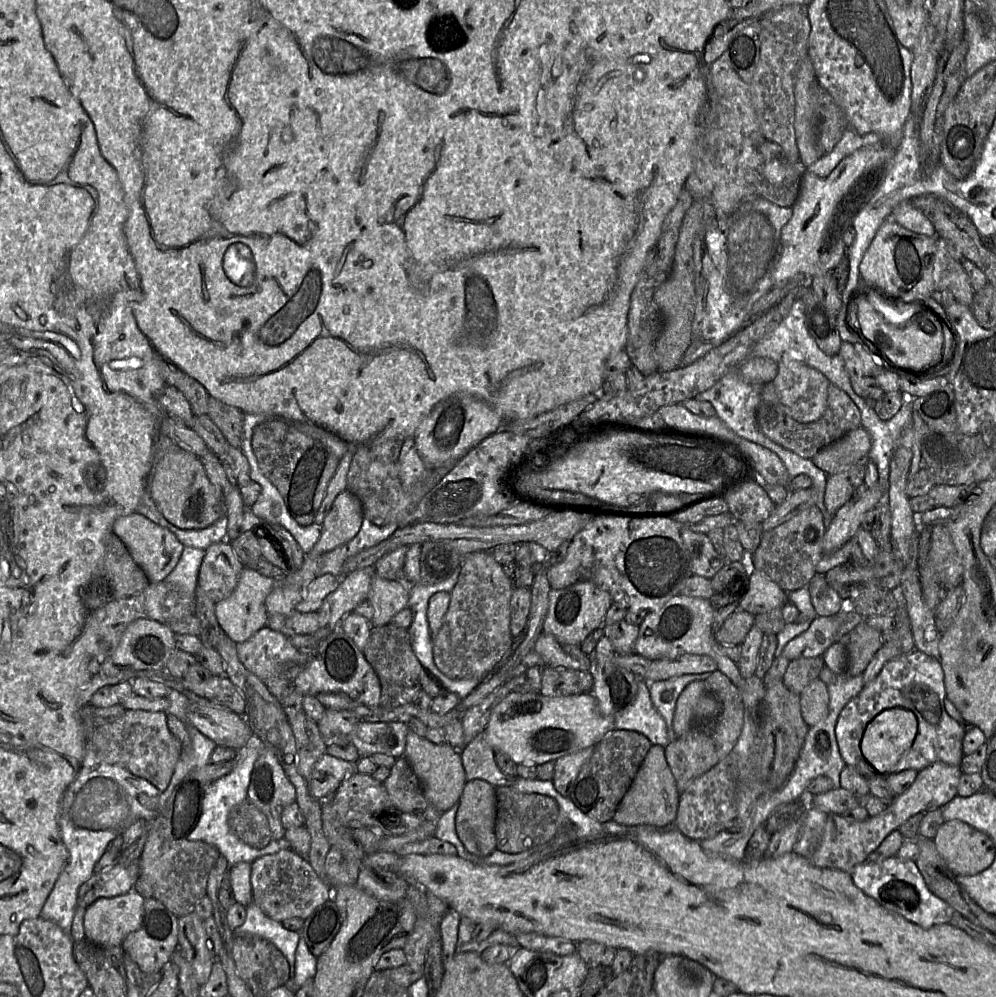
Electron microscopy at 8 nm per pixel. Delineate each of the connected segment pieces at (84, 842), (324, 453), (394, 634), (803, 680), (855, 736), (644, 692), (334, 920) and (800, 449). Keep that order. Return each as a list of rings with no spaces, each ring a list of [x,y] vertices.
[[[170,689],[166,698],[169,700],[169,707],[165,713],[172,714],[185,723],[192,741],[193,753],[180,755],[174,773],[164,790],[160,790],[147,779],[132,774],[124,767],[104,762],[93,748],[88,747],[78,775],[62,796],[58,824],[69,858],[39,917],[55,923],[70,936],[78,890],[94,874],[95,864],[106,852],[109,842],[122,835],[135,821],[144,820],[148,823],[155,819],[162,812],[174,787],[191,770],[209,764],[210,756],[217,746],[188,720],[187,709],[191,700],[186,695]]]
[[[275,417],[256,426],[252,447],[263,475],[277,487],[291,516],[301,526],[314,523],[339,461],[326,439],[331,432],[310,422]]]
[[[392,624],[382,627],[372,626],[369,639],[362,653],[380,680],[380,706],[395,708],[413,703],[422,690],[423,667],[412,649],[408,629],[396,627]]]
[[[823,655],[792,660],[782,681],[791,692],[800,695],[811,681],[819,677],[824,665]]]
[[[917,649],[887,662],[878,675],[865,684],[857,696],[842,709],[836,724],[840,754],[846,765],[854,767],[866,778],[883,778],[906,769],[918,772],[935,762],[960,766],[963,739],[968,726],[953,719],[946,711],[944,671],[939,658]]]
[[[638,679],[638,690],[634,702],[614,716],[617,730],[632,730],[646,736],[652,745],[666,748],[670,743],[665,720],[651,700],[649,682]]]
[[[333,896],[305,919],[301,935],[316,958],[330,945],[340,929],[341,922],[341,914]]]
[[[830,383],[826,409],[823,415],[812,422],[802,423],[786,414],[778,400],[769,401],[760,396],[755,408],[755,419],[758,428],[772,441],[798,454],[803,458],[811,459],[817,452],[832,442],[843,437],[849,431],[860,426],[861,415],[850,396]]]

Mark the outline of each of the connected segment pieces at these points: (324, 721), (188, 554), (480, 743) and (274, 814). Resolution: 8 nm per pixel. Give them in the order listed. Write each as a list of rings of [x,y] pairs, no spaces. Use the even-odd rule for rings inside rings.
[[[326,709],[317,723],[326,746],[351,743],[352,732],[359,721],[350,710]]]
[[[184,546],[179,562],[163,581],[174,586],[181,595],[194,598],[198,572],[204,555],[204,550]]]
[[[484,731],[477,735],[461,751],[461,760],[466,774],[466,781],[485,780],[494,787],[510,786],[518,776],[504,774],[495,761],[495,753],[487,743]]]
[[[265,744],[251,772],[248,800],[266,816],[272,839],[284,838],[286,829],[281,814],[285,807],[296,802],[296,789],[276,754]]]

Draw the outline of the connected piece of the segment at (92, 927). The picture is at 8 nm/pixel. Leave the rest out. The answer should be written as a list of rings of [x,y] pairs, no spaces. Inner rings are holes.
[[[134,889],[122,895],[97,899],[86,908],[84,914],[85,939],[103,947],[122,945],[124,938],[142,923],[144,899]]]

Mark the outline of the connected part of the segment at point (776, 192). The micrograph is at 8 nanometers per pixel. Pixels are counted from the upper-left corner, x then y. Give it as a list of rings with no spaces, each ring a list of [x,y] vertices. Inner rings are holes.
[[[764,141],[759,147],[763,158],[758,196],[780,207],[793,207],[807,167],[799,160],[791,163],[776,143]]]

